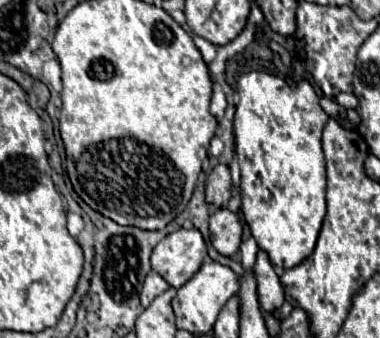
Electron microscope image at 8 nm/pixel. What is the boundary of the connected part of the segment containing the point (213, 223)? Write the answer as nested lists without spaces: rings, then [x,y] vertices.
[[[226,207],[216,209],[210,215],[210,239],[218,253],[228,257],[234,255],[242,239],[242,225],[240,225],[238,213],[232,213]]]

